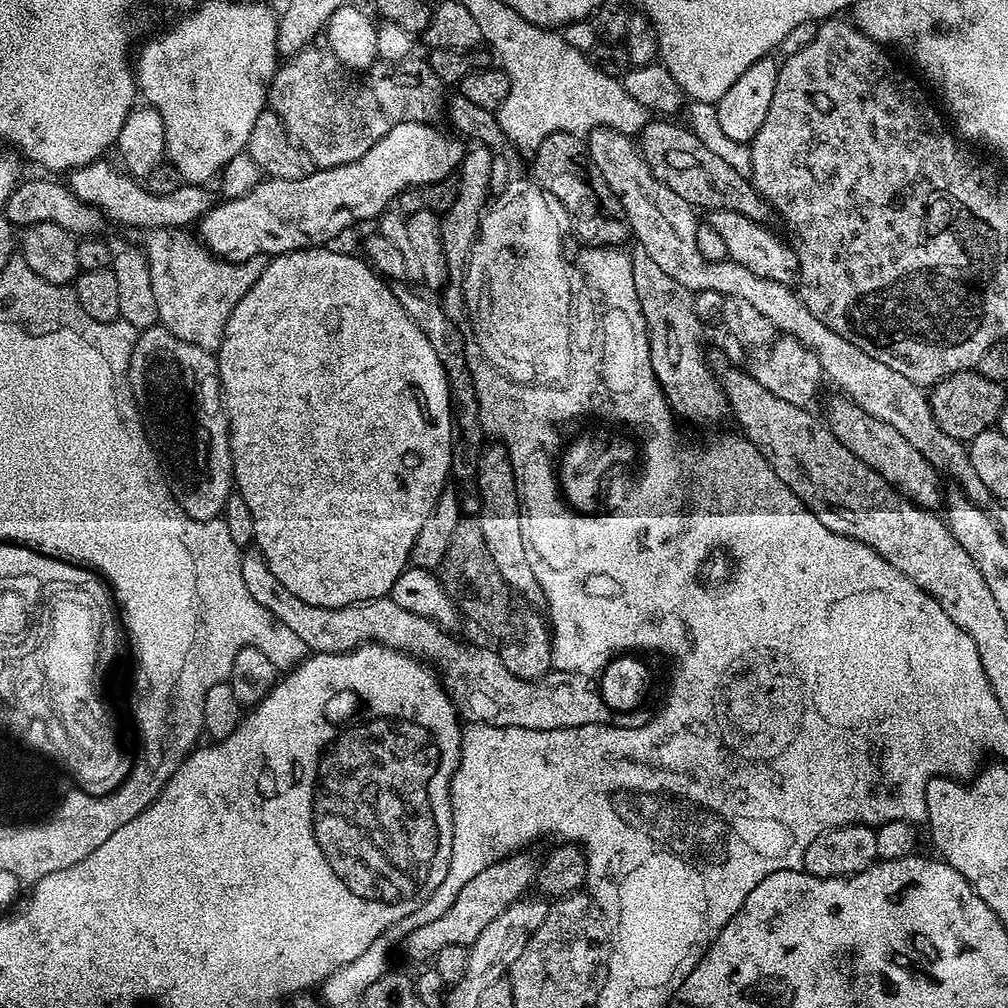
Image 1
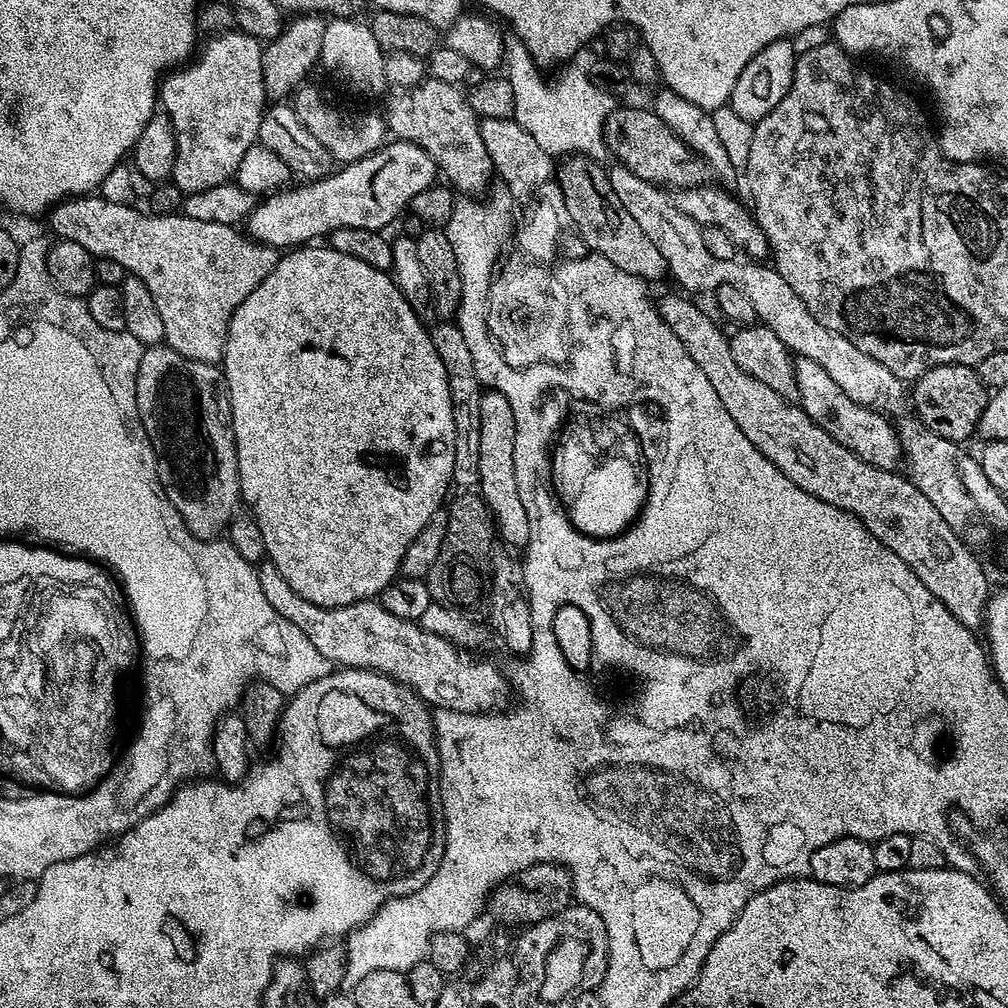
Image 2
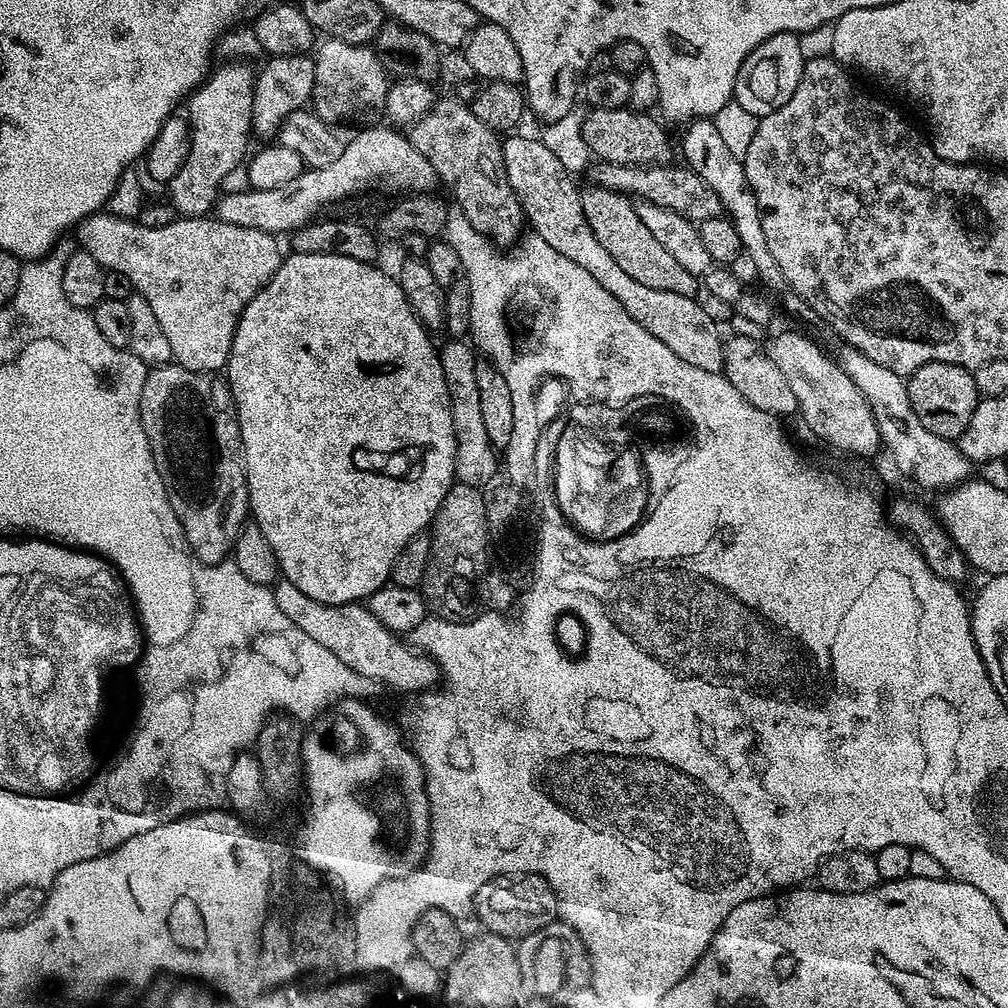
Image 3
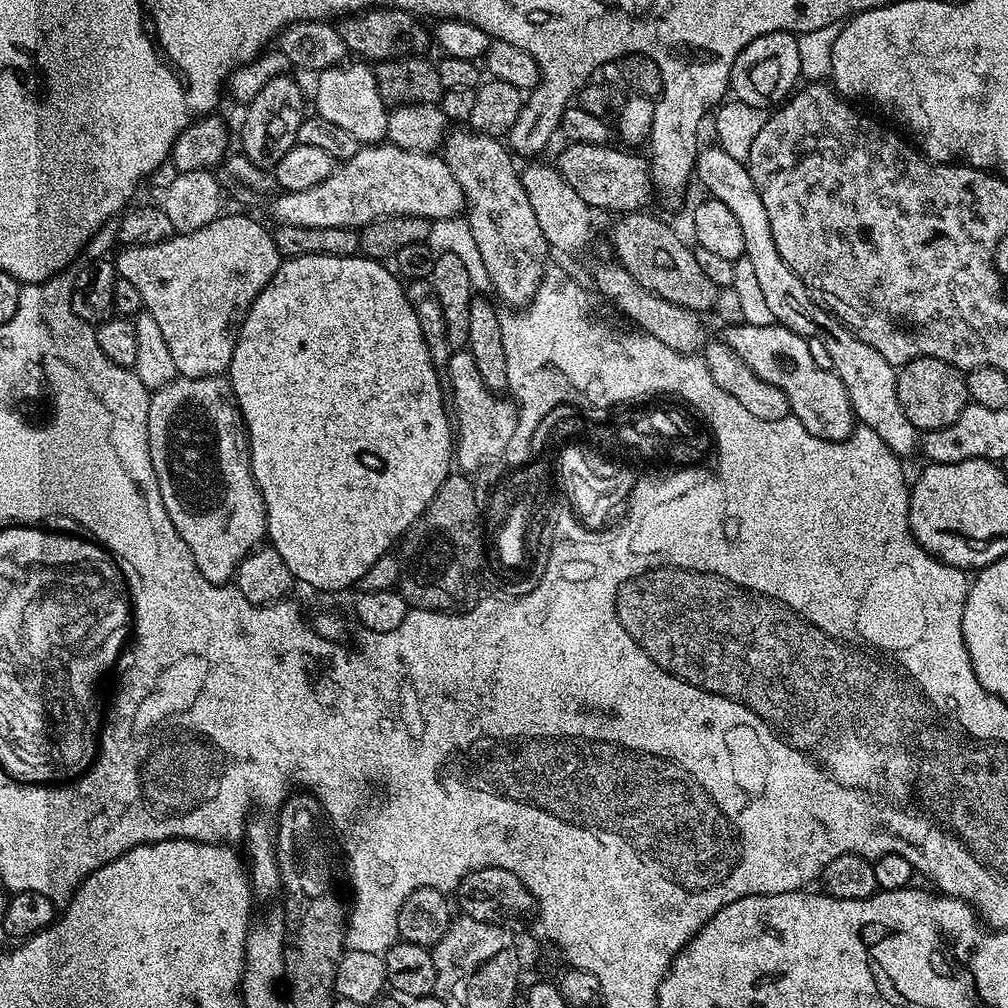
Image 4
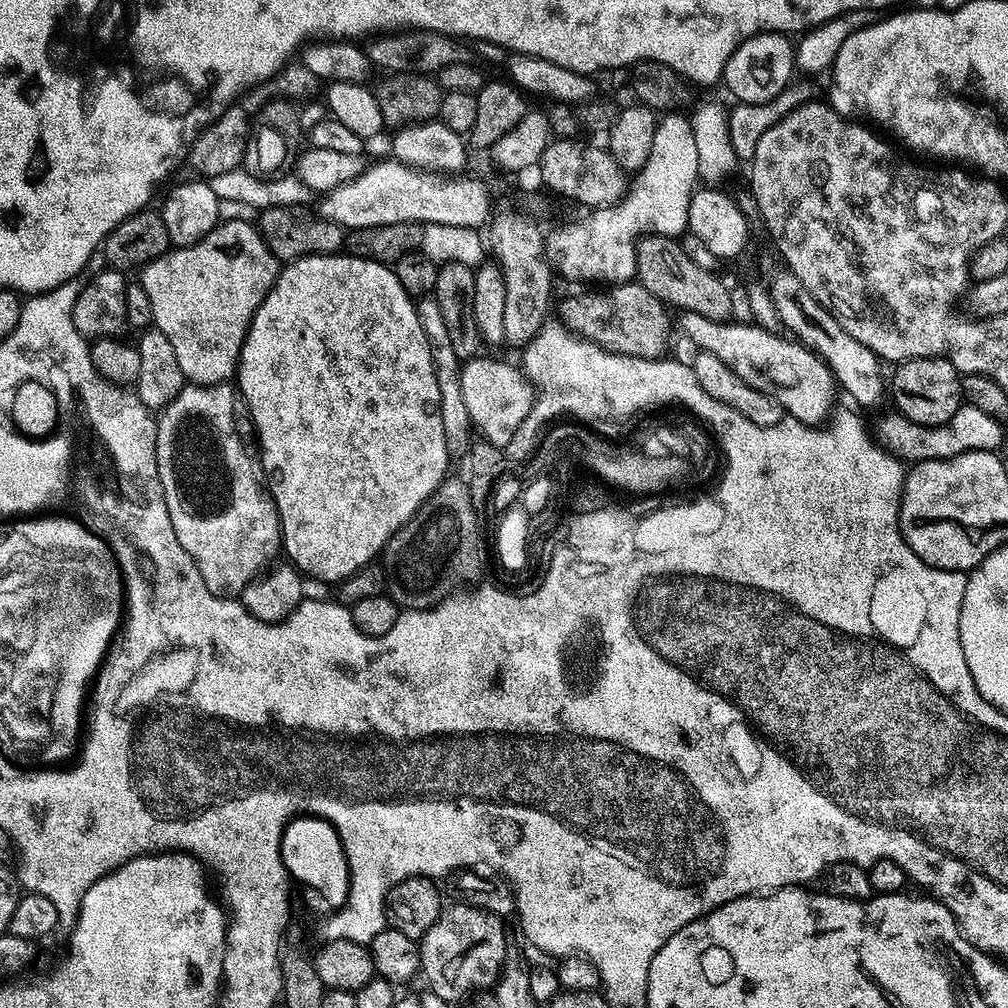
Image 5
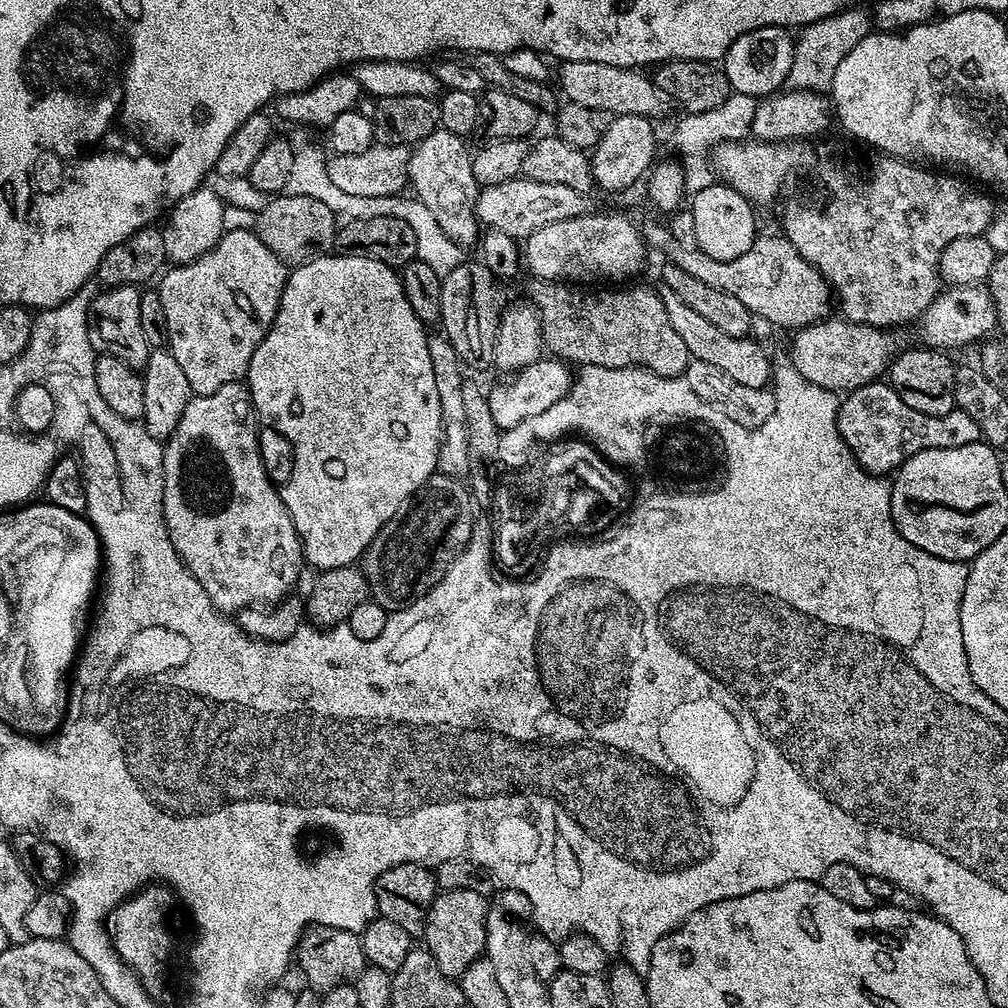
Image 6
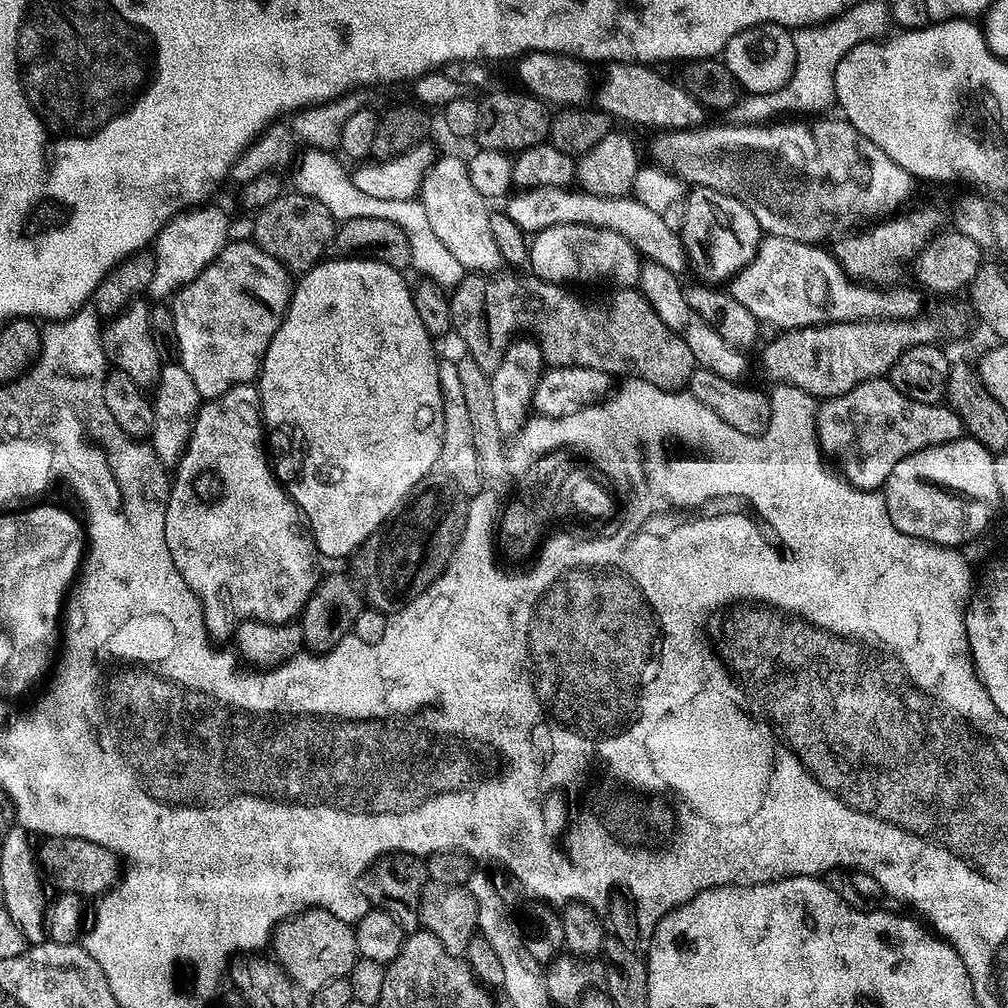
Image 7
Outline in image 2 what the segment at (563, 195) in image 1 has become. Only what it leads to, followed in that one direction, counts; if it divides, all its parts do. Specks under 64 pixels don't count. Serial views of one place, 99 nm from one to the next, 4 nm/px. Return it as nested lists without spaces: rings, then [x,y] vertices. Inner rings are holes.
[[[579,154],[569,155],[559,161],[554,176],[560,179],[560,192],[564,195],[564,208],[576,227],[582,243],[592,254],[599,253],[605,260],[610,261],[618,270],[630,274],[641,282],[660,280],[669,275],[666,258],[662,258],[662,250],[650,242],[650,238],[642,231],[642,226],[634,222],[630,210],[622,206],[618,194],[610,186],[608,168],[602,166],[595,159]]]

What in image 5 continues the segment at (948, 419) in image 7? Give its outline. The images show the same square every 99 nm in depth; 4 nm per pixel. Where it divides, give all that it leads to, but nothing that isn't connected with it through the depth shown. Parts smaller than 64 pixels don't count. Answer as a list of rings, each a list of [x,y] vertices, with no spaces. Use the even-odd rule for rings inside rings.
[[[964,402],[947,424],[938,426],[922,426],[918,422],[910,422],[901,412],[889,410],[885,416],[876,420],[875,443],[901,462],[919,462],[922,460],[945,460],[967,452],[996,452],[1006,439],[1005,425],[994,419],[978,406]]]

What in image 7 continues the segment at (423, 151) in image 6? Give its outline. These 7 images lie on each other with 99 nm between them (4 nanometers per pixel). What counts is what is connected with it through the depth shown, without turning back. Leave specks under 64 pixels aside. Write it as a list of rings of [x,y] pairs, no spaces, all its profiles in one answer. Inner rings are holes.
[[[456,156],[433,160],[432,168],[420,187],[419,201],[426,210],[427,221],[434,235],[458,258],[464,269],[472,274],[496,274],[501,271],[500,251],[490,234],[490,204],[470,182],[467,163]]]

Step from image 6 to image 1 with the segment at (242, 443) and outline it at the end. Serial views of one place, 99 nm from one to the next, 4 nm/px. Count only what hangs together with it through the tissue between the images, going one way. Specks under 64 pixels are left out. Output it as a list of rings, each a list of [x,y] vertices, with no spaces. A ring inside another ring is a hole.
[[[163,326],[143,329],[132,346],[128,363],[130,392],[136,399],[136,408],[144,419],[147,439],[162,465],[164,479],[172,497],[182,510],[195,520],[215,520],[221,515],[229,496],[234,492],[232,449],[228,435],[228,417],[222,399],[220,377],[213,357],[202,349],[179,340]]]

